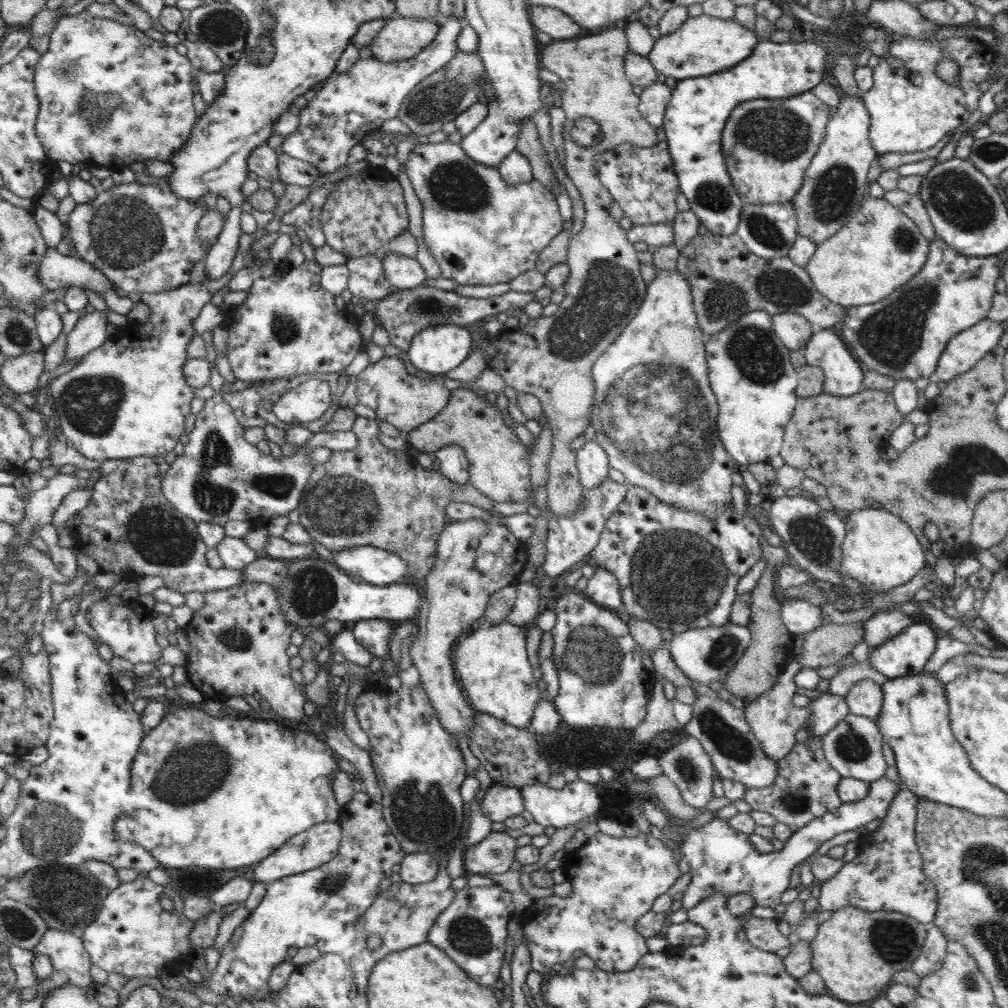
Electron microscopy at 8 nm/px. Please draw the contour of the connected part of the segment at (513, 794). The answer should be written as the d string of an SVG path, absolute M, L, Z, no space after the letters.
M494 782L481 800L481 811L492 823L502 823L506 818L521 815L524 810L524 799L518 786Z

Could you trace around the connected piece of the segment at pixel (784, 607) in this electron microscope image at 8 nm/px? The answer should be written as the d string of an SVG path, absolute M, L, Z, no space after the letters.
M804 599L785 600L781 605L781 620L792 634L806 634L820 628L821 607Z

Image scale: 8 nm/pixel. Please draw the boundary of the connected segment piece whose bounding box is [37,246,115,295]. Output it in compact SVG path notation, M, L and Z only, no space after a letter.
M48 246L38 265L37 277L47 290L82 287L103 295L107 288L115 289L111 280L90 262L61 254Z

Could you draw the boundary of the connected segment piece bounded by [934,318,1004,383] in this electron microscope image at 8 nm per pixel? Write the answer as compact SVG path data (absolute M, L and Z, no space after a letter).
M988 318L959 332L948 341L938 359L934 378L948 383L960 374L970 371L988 352L999 346L1003 335L1001 323Z

